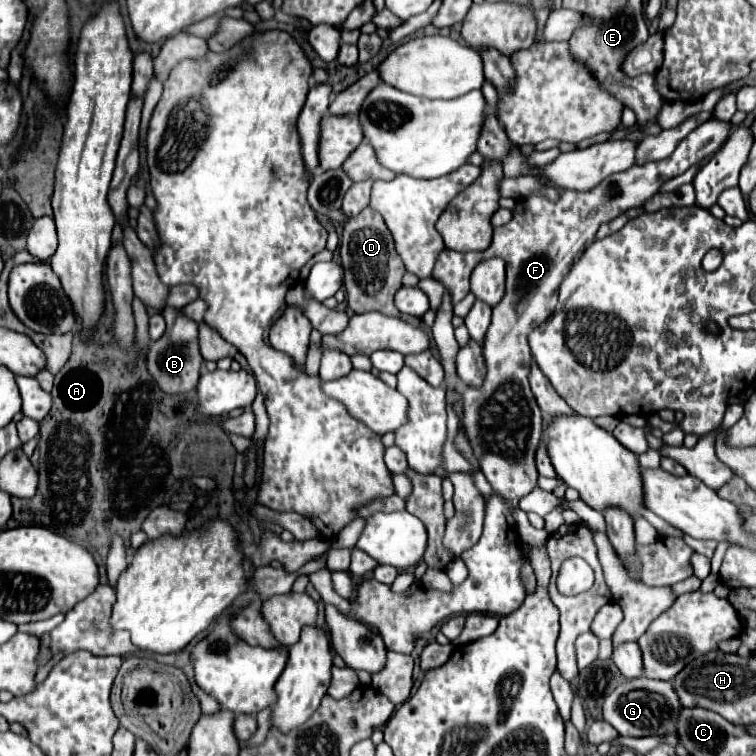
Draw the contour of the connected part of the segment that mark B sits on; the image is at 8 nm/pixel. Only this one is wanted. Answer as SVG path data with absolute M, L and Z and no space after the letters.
M164 307L164 319L166 319L166 331L158 341L152 341L146 355L146 365L152 379L156 379L160 391L164 391L166 395L182 395L196 389L200 367L204 363L198 347L198 323L184 317L178 309L170 307Z

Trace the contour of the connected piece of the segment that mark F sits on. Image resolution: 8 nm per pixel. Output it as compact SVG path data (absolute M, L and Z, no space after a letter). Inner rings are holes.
M710 119L696 127L696 131L686 135L670 157L636 165L632 167L632 171L606 177L590 191L562 189L554 187L546 179L538 179L540 185L550 187L558 193L556 203L552 203L542 193L520 197L516 199L516 207L512 209L510 223L494 229L490 251L482 251L480 255L456 255L456 251L448 249L442 251L432 277L450 289L454 303L458 303L466 295L470 271L480 261L494 255L506 261L506 293L504 299L492 309L488 339L484 339L484 383L478 389L464 385L460 391L464 407L464 435L472 445L474 455L478 457L480 471L486 475L488 483L494 489L494 495L486 497L484 533L474 547L460 555L468 567L468 577L464 583L454 585L454 591L438 591L420 585L414 593L394 593L390 585L378 583L376 579L364 579L358 595L348 603L348 599L342 599L332 589L330 571L320 569L316 573L310 573L308 577L324 603L336 603L354 619L366 619L366 623L378 627L390 651L406 655L414 651L418 635L428 633L454 613L490 613L502 617L520 607L526 597L526 589L520 579L524 557L520 549L522 543L516 537L516 521L512 517L512 511L518 507L518 501L536 487L538 471L534 457L542 437L542 411L528 385L528 367L532 361L532 353L526 337L532 327L538 327L540 323L544 323L544 319L552 315L556 307L556 291L560 279L564 279L568 267L572 267L576 257L584 253L588 243L594 241L598 227L602 223L610 223L632 207L642 207L644 201L658 193L666 181L682 175L688 167L716 153L726 141L728 129L728 123Z

